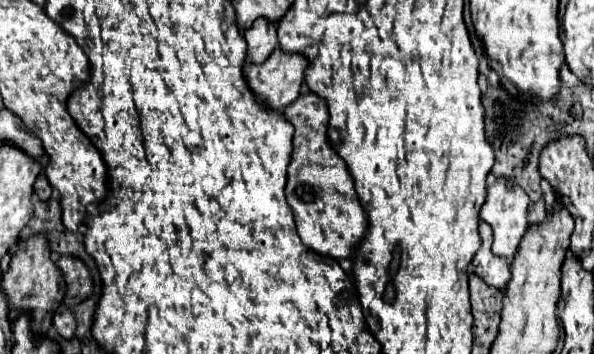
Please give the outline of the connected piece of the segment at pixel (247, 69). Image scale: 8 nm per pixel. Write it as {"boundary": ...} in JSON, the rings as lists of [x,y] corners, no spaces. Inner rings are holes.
{"boundary":[[[276,49],[264,63],[244,65],[244,79],[252,93],[272,111],[282,111],[300,95],[306,59]]]}

